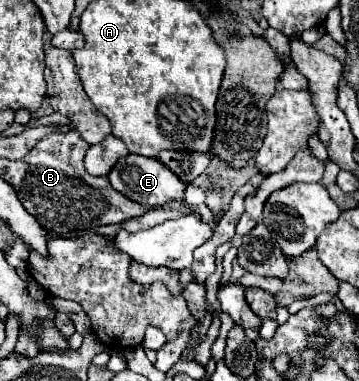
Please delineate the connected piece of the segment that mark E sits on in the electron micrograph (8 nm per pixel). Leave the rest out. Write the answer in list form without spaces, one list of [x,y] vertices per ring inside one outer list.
[[[129,153],[127,157],[119,159],[119,163],[115,163],[115,167],[107,177],[119,193],[123,193],[125,197],[145,207],[157,207],[171,199],[183,199],[183,193],[185,193],[185,183],[181,183],[173,171],[167,171],[167,167],[163,167],[163,163],[159,163],[159,159],[155,157],[141,157],[141,155]]]

